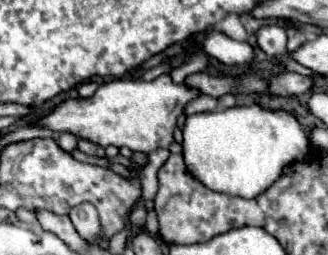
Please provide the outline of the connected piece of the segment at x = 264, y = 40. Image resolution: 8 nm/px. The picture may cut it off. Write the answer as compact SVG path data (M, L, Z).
M262 26L256 32L258 46L264 50L268 56L282 56L286 54L286 30L280 26Z

